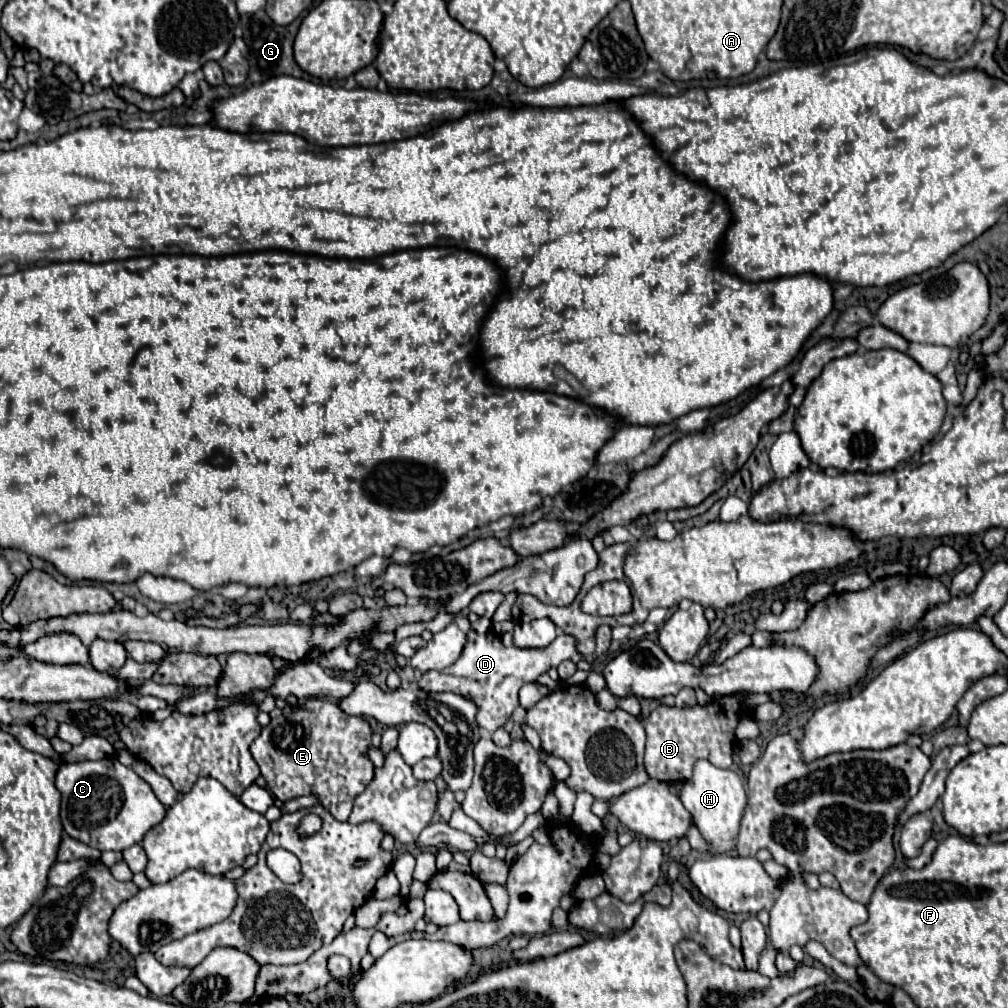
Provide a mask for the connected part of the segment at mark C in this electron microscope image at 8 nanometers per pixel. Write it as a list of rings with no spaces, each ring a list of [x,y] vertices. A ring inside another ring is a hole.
[[[114,756],[72,764],[64,762],[56,776],[56,788],[62,794],[64,832],[100,852],[126,850],[142,842],[144,834],[166,816],[166,808],[154,796],[150,784],[136,776],[132,768],[122,766]]]

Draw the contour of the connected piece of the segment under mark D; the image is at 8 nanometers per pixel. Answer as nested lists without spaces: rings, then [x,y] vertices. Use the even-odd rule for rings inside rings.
[[[470,630],[468,644],[466,644],[462,656],[452,666],[448,666],[444,672],[432,670],[432,672],[428,671],[426,674],[422,674],[418,678],[418,688],[432,693],[452,692],[452,688],[454,688],[456,694],[460,694],[476,704],[478,726],[492,734],[508,722],[514,708],[519,706],[518,694],[523,684],[536,682],[540,674],[548,672],[552,666],[558,666],[564,660],[572,660],[572,662],[582,660],[580,652],[576,652],[576,640],[572,640],[572,636],[568,636],[568,634],[556,636],[554,642],[548,644],[546,648],[516,648],[516,646],[506,648],[500,642],[498,634],[488,632],[488,634],[480,636],[474,630]]]

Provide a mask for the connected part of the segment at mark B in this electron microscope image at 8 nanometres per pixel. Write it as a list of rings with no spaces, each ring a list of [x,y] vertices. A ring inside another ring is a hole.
[[[722,696],[714,698],[708,706],[694,708],[676,708],[660,704],[650,712],[646,720],[646,754],[644,766],[650,778],[662,782],[678,782],[690,780],[692,768],[696,760],[708,760],[718,768],[732,766],[732,744],[734,744],[734,728],[738,724],[740,714],[740,696]]]

